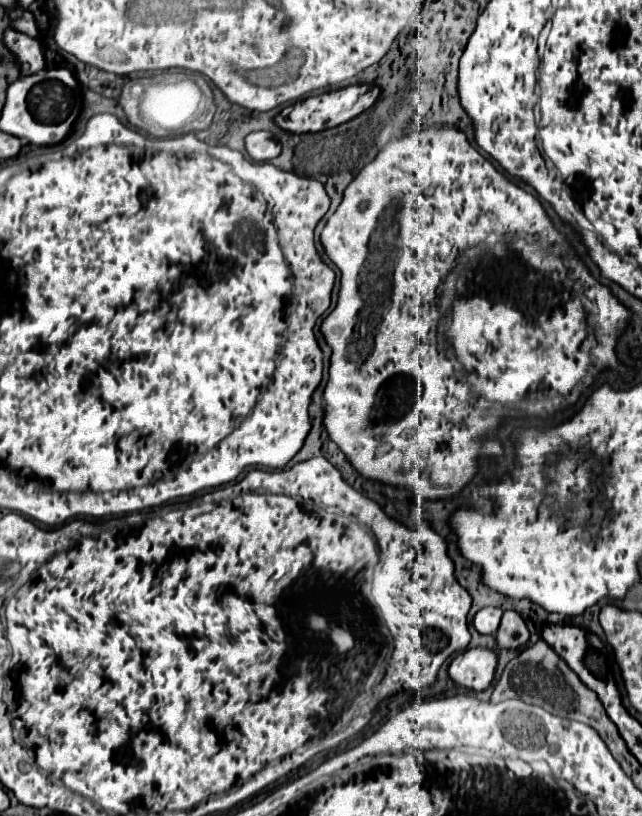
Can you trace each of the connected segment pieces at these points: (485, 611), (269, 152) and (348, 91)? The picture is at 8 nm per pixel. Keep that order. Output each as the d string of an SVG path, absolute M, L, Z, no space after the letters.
M494 606L482 608L482 610L474 616L474 628L476 628L480 634L494 634L494 632L498 630L500 616L502 616L502 610L500 610L500 608L494 608Z
M266 130L248 134L246 136L246 150L254 162L270 162L272 158L280 156L280 152L282 152L280 142Z
M356 84L356 86L348 86L348 88L340 88L340 90L332 90L320 96L310 96L302 102L296 102L288 108L284 108L278 116L276 116L276 124L288 132L294 134L302 134L302 132L320 132L326 128L334 128L342 122L348 122L352 118L356 118L358 114L366 112L368 108L372 108L376 104L376 100L380 98L382 90L374 84Z

